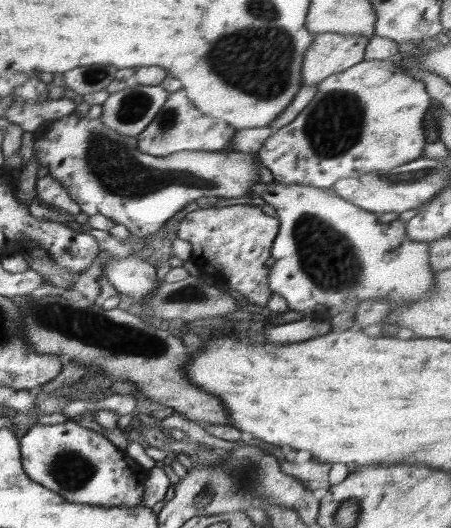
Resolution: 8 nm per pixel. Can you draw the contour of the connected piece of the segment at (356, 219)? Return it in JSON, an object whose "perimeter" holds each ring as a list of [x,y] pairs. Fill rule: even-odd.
{"perimeter":[[[272,180],[267,189],[269,191],[260,197],[275,208],[279,222],[279,232],[271,248],[271,273],[267,276],[267,286],[283,296],[291,310],[311,312],[311,318],[327,320],[345,310],[352,315],[357,303],[363,300],[381,297],[401,302],[425,298],[431,292],[429,288],[433,286],[435,271],[429,266],[429,244],[409,240],[403,221],[396,219],[383,223],[378,214],[362,210],[323,188]],[[388,252],[395,252],[395,257],[385,260]]]}

